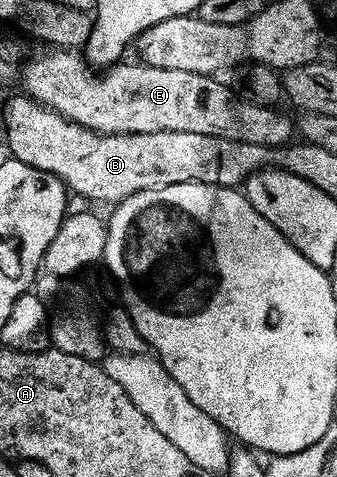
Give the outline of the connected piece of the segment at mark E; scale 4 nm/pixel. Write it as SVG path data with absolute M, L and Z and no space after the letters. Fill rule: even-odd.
M47 50L44 56L26 61L21 72L22 91L39 104L53 110L58 116L72 120L77 126L100 132L102 136L128 136L129 134L205 134L225 138L233 142L245 142L249 146L286 148L296 139L297 124L294 119L282 116L282 111L250 104L235 95L213 76L185 74L185 70L157 70L148 64L120 62L102 74L93 74L86 59L75 50Z

